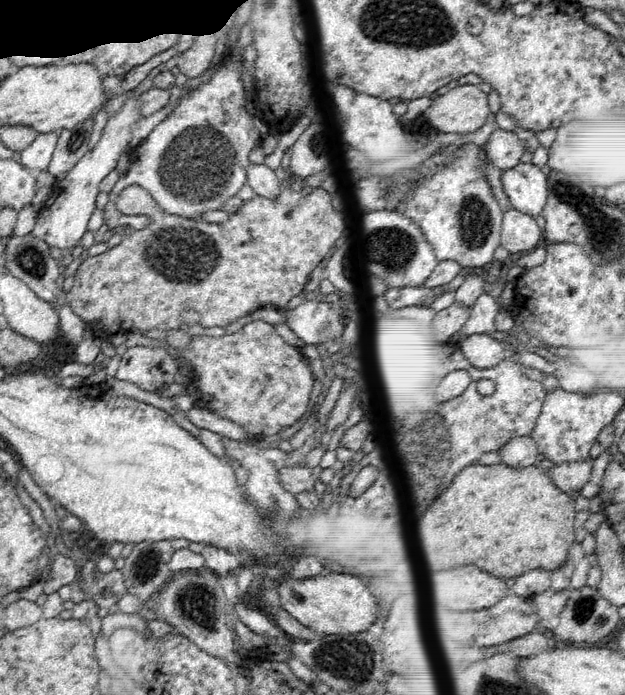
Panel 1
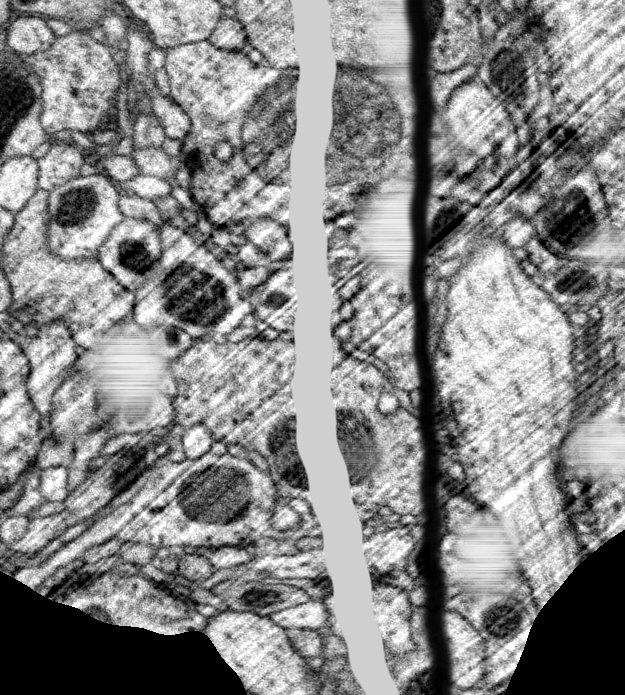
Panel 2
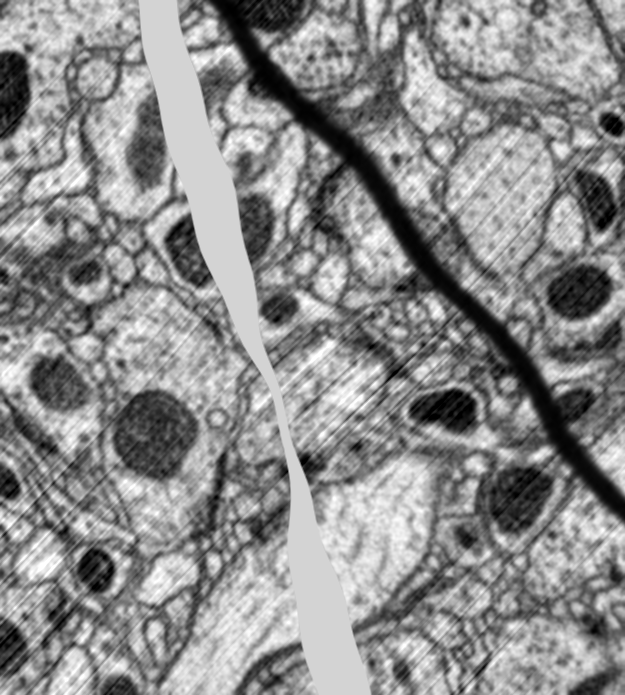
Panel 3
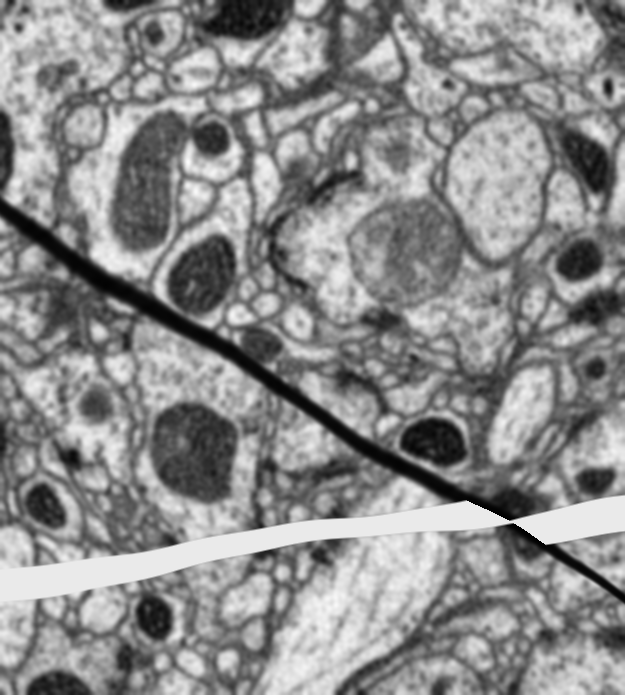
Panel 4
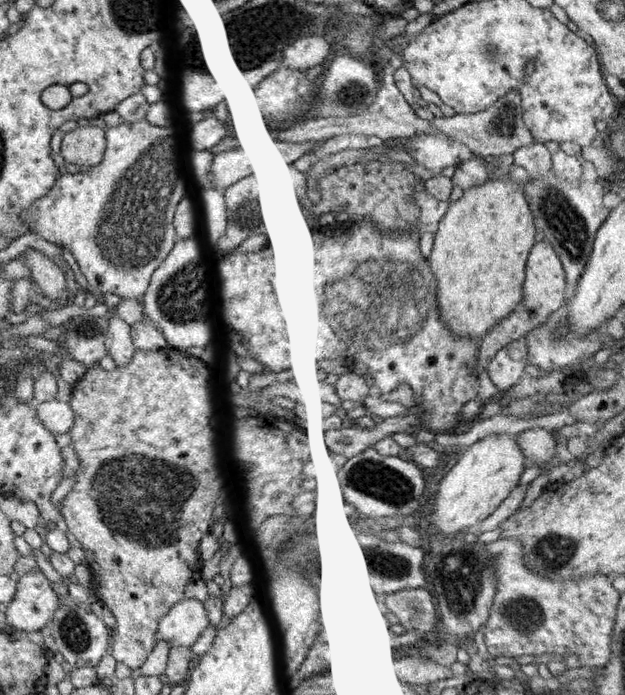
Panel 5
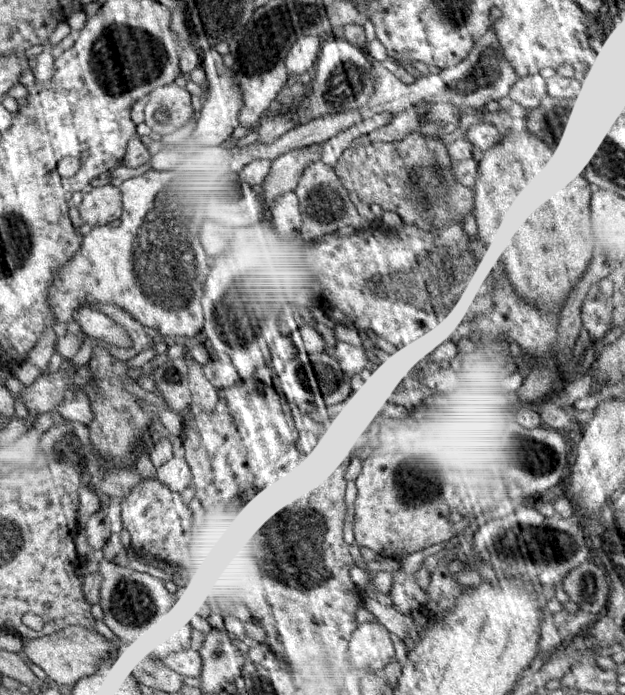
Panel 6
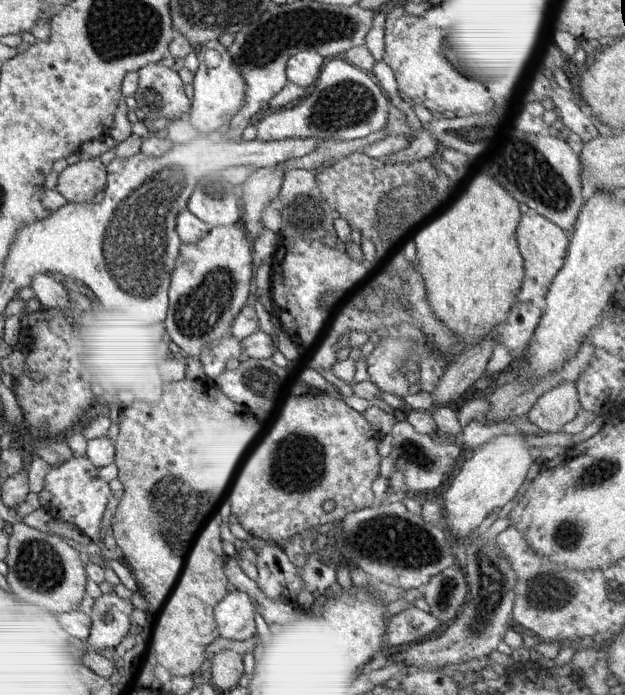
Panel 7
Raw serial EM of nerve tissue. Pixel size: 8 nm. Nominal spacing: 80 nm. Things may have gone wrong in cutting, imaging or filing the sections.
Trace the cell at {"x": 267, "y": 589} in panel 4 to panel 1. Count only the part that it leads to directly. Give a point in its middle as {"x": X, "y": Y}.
{"x": 30, "y": 318}

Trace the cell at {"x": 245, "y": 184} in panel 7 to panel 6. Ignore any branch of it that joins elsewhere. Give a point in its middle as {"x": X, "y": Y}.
{"x": 287, "y": 169}

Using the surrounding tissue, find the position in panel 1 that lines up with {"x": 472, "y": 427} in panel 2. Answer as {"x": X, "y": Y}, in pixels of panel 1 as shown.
{"x": 84, "y": 408}

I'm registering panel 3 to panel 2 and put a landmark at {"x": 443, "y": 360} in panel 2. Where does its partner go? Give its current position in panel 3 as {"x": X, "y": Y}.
{"x": 321, "y": 489}

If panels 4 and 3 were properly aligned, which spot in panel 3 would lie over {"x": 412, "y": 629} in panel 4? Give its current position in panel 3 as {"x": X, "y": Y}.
{"x": 379, "y": 606}

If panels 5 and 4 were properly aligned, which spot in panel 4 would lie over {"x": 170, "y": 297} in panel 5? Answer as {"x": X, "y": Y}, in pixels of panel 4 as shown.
{"x": 178, "y": 284}

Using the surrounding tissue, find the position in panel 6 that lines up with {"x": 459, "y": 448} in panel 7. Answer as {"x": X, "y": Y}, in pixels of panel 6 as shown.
{"x": 566, "y": 438}

